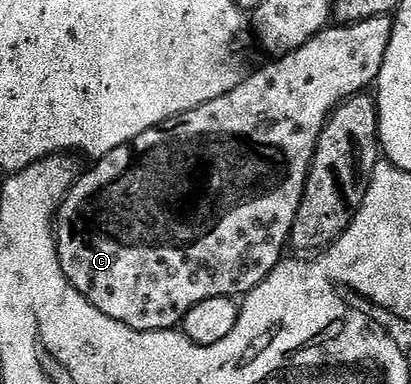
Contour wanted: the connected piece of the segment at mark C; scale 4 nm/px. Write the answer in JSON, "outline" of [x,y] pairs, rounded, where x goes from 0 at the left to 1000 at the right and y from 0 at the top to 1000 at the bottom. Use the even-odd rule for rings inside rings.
{"outline":[[[932,42],[791,73],[776,89],[766,89],[745,115],[735,115],[735,125],[684,138],[674,148],[681,151],[674,161],[662,161],[655,172],[618,185],[616,193],[611,185],[569,232],[345,344],[326,365],[277,385],[277,396],[241,414],[226,430],[234,432],[226,443],[207,440],[165,492],[144,547],[131,560],[136,664],[158,729],[192,766],[209,771],[214,789],[229,802],[238,802],[238,813],[248,813],[258,823],[268,823],[268,833],[287,833],[336,865],[416,859],[436,852],[448,836],[453,813],[462,813],[462,802],[472,802],[472,792],[491,792],[491,781],[564,776],[606,766],[693,669],[691,641],[696,651],[706,630],[715,563],[725,552],[725,531],[735,521],[740,471],[749,464],[749,440],[759,424],[759,406],[769,393],[774,354],[788,331],[788,318],[830,266],[856,255],[864,245],[893,237],[912,216],[929,177],[929,156],[939,146],[939,125],[954,102],[954,60],[951,44]]]}

